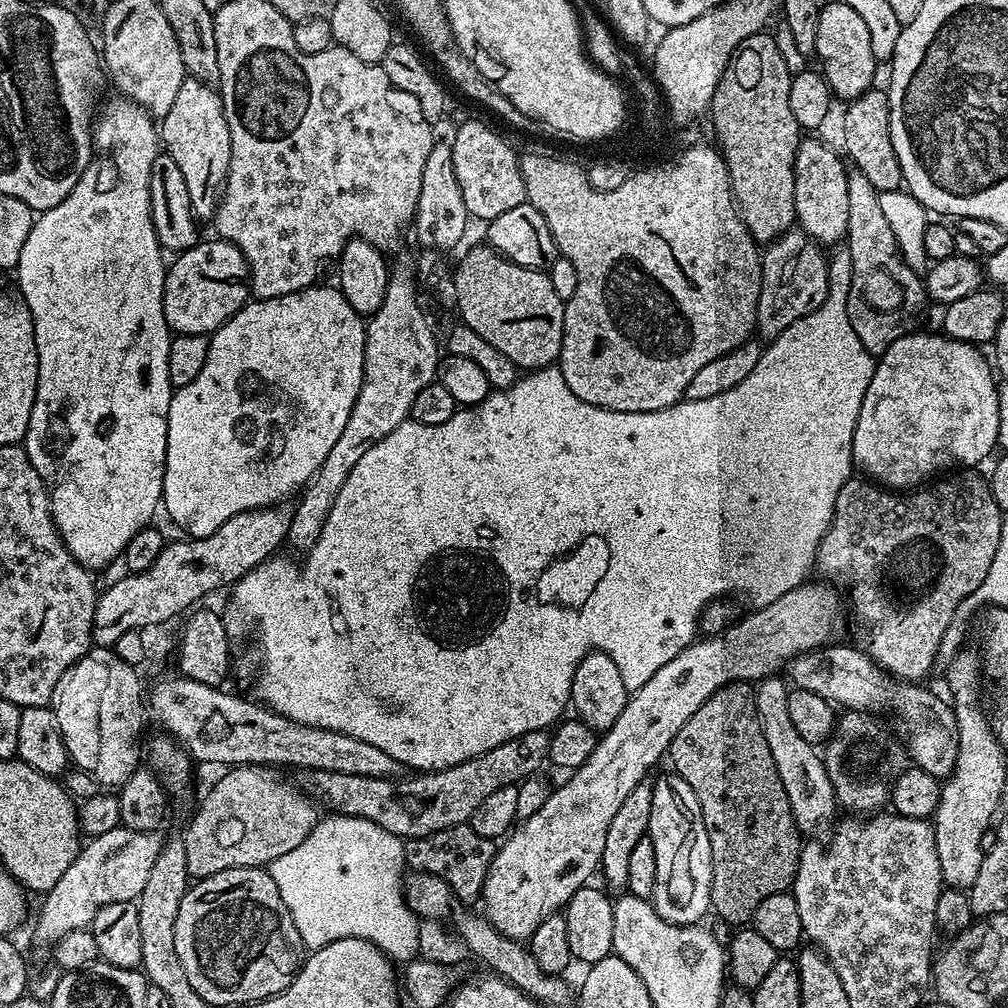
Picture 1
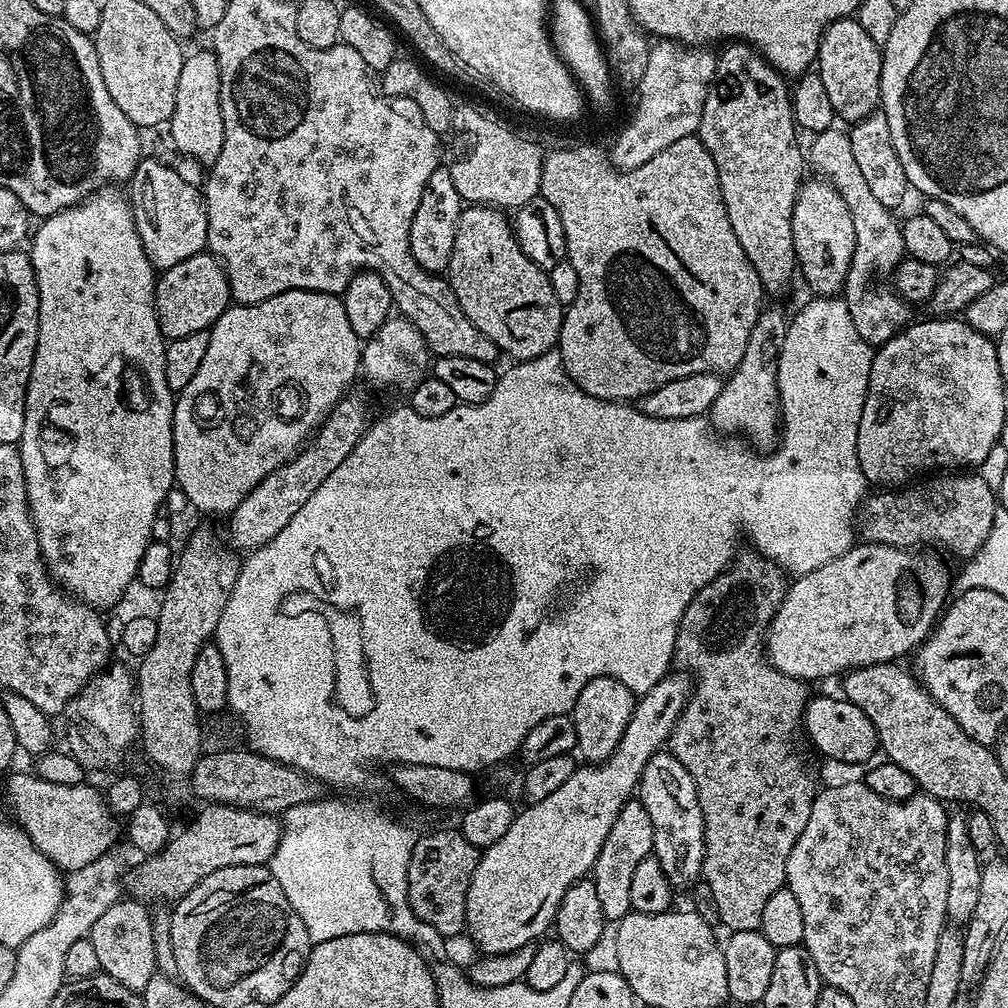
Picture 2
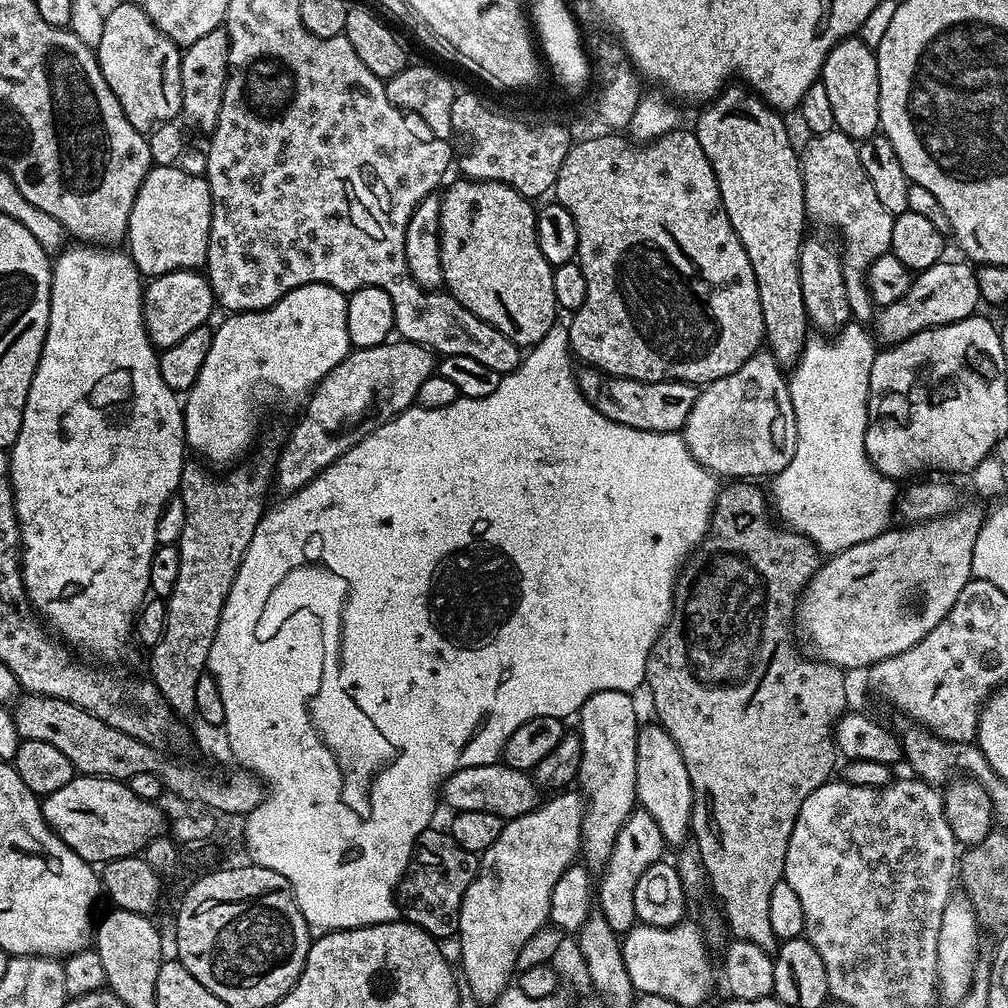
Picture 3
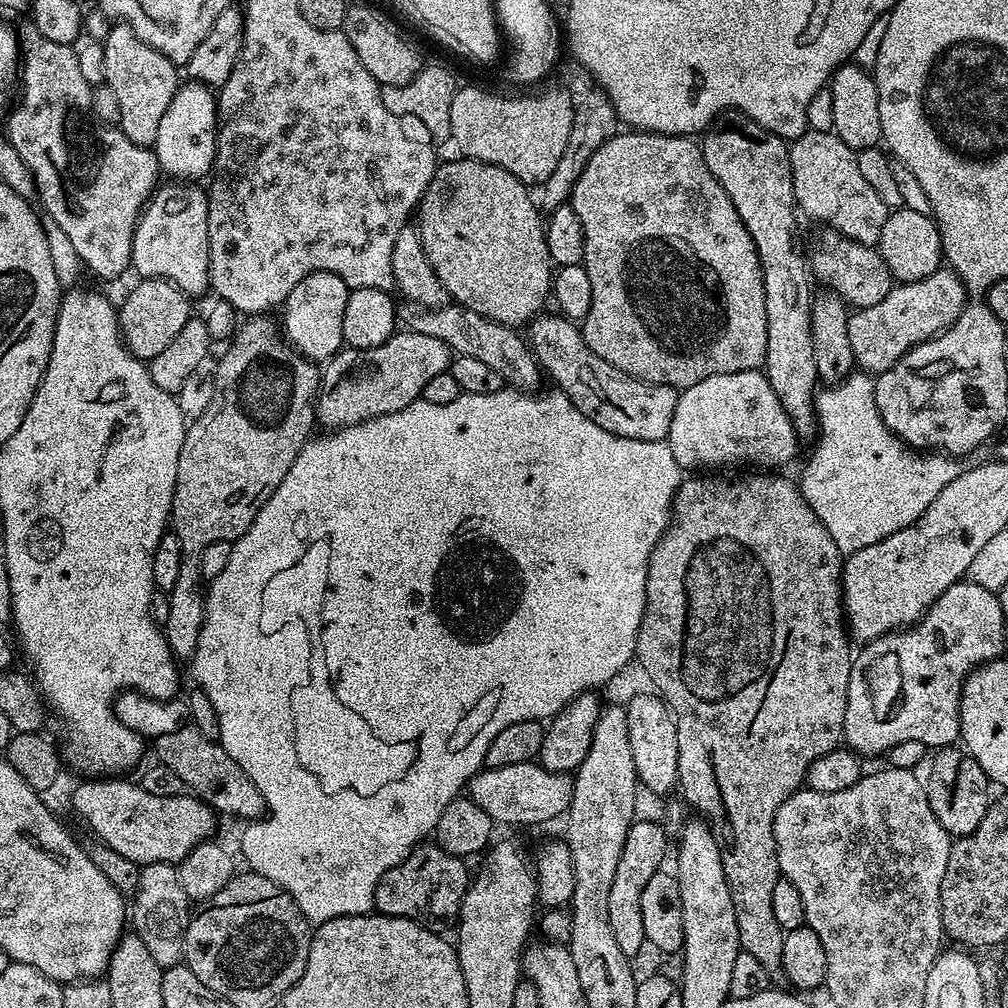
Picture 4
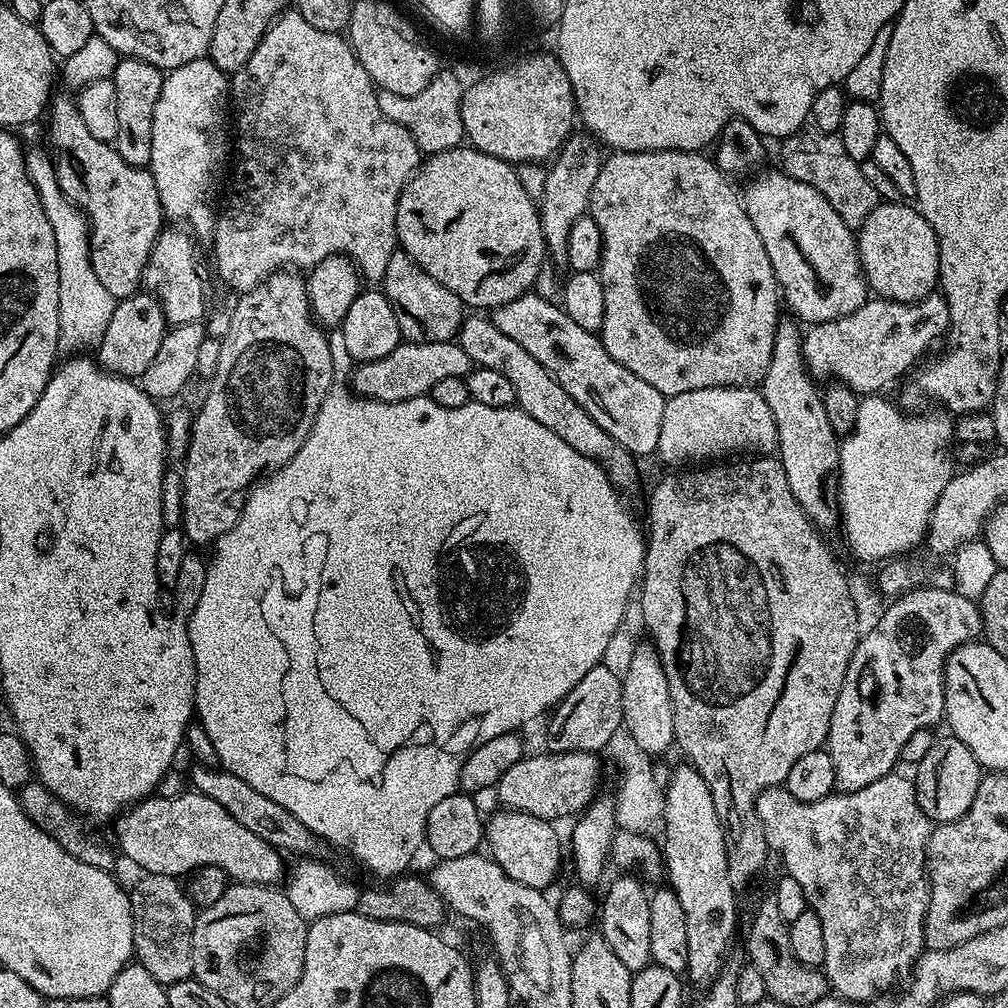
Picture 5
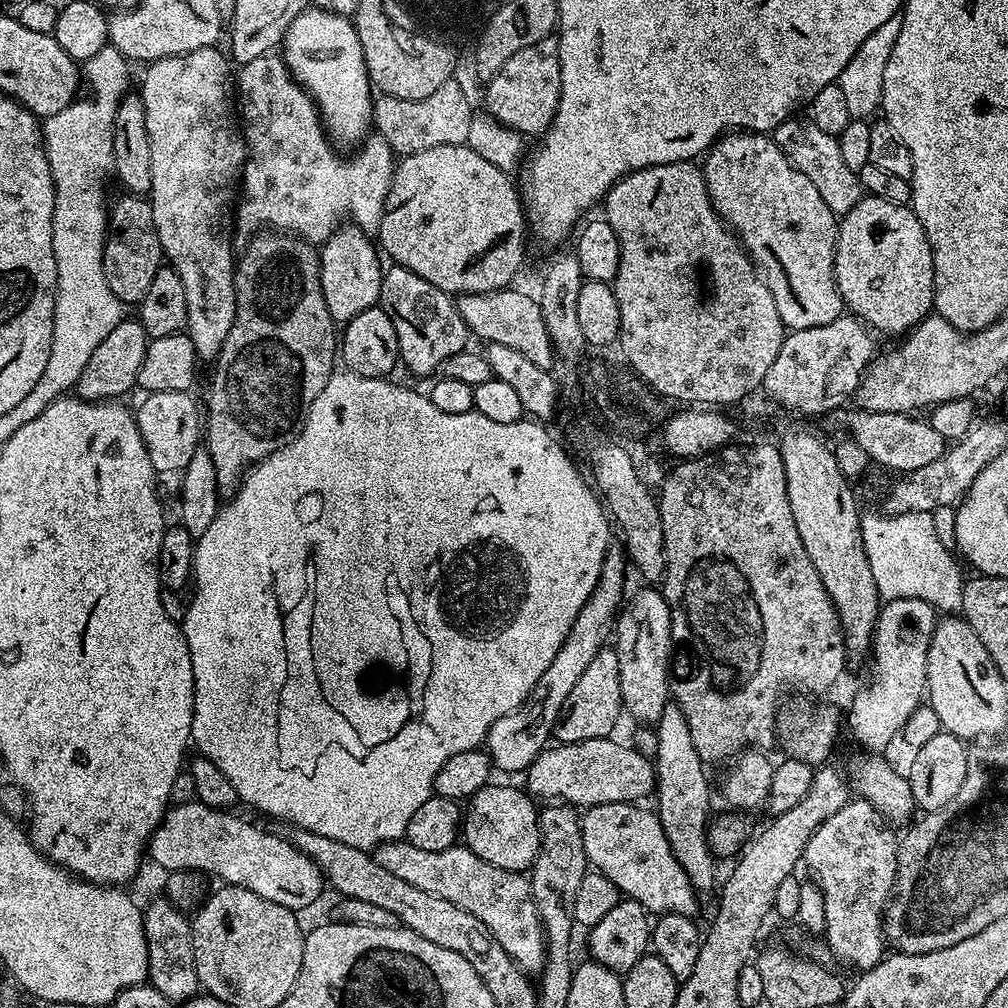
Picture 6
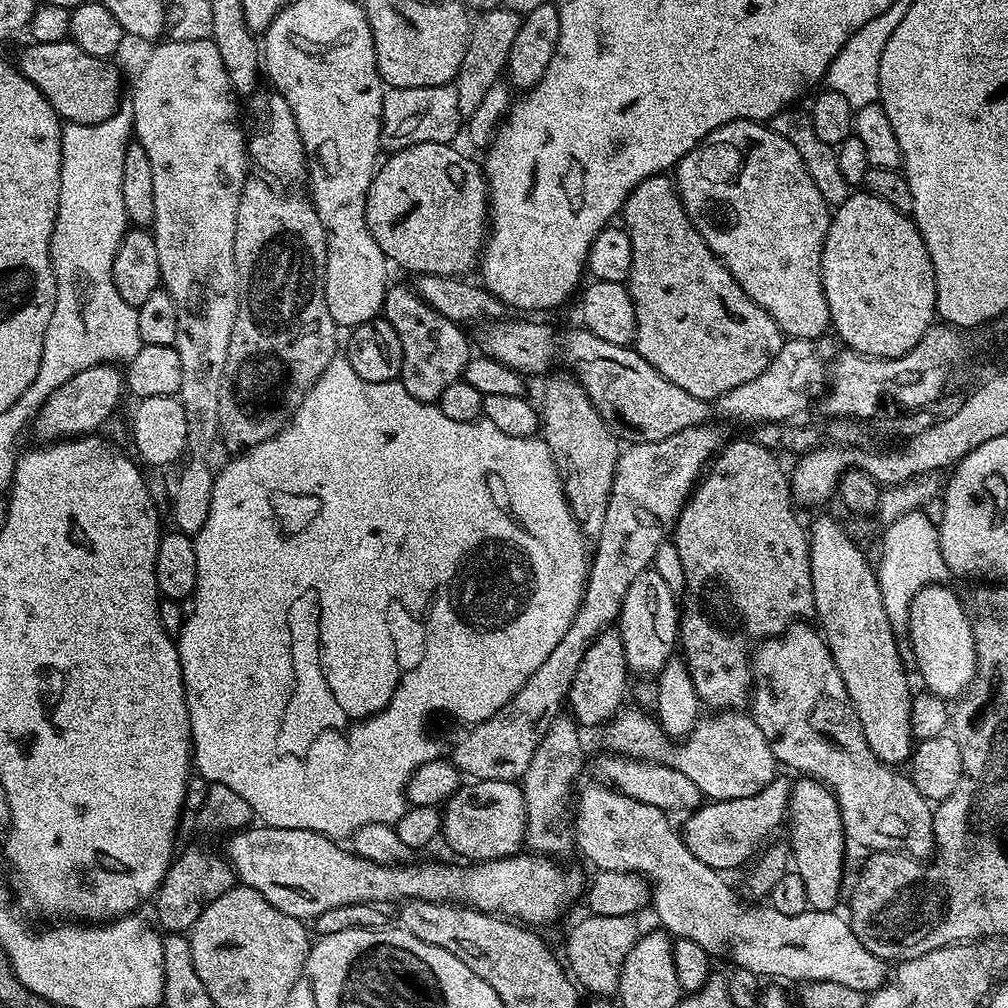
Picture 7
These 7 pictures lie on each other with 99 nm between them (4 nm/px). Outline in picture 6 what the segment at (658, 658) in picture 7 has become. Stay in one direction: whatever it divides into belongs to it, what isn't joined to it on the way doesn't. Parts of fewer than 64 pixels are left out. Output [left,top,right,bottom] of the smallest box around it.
[614,586,672,726]

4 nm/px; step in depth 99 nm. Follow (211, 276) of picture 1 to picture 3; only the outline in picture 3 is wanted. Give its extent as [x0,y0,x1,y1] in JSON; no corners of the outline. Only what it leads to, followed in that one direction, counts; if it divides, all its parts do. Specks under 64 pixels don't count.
[144,270,217,350]

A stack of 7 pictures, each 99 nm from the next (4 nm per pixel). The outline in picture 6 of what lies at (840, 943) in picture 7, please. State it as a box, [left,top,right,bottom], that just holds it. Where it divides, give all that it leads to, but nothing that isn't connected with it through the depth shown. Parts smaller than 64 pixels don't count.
[580,803,697,917]

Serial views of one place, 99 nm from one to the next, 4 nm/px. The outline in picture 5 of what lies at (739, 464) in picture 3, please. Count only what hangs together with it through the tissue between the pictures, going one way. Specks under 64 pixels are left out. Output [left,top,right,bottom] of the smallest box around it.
[656,387,778,466]

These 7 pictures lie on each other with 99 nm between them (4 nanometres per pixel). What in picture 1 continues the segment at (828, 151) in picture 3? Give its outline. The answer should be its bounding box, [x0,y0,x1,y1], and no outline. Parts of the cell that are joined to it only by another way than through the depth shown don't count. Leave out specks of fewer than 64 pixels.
[846,170,930,354]

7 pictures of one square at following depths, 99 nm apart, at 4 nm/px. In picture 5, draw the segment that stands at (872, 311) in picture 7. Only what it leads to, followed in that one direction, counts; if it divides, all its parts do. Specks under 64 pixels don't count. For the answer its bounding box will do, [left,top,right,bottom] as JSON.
[856,202,940,304]

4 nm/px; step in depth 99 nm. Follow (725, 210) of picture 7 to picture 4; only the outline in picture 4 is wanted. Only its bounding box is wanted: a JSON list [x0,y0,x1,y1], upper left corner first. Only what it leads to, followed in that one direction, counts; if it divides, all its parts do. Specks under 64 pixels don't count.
[810,230,894,309]

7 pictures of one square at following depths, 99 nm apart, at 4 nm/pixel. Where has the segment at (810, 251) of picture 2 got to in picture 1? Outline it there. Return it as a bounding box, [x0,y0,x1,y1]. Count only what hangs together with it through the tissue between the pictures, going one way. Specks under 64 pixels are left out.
[794,138,850,246]

